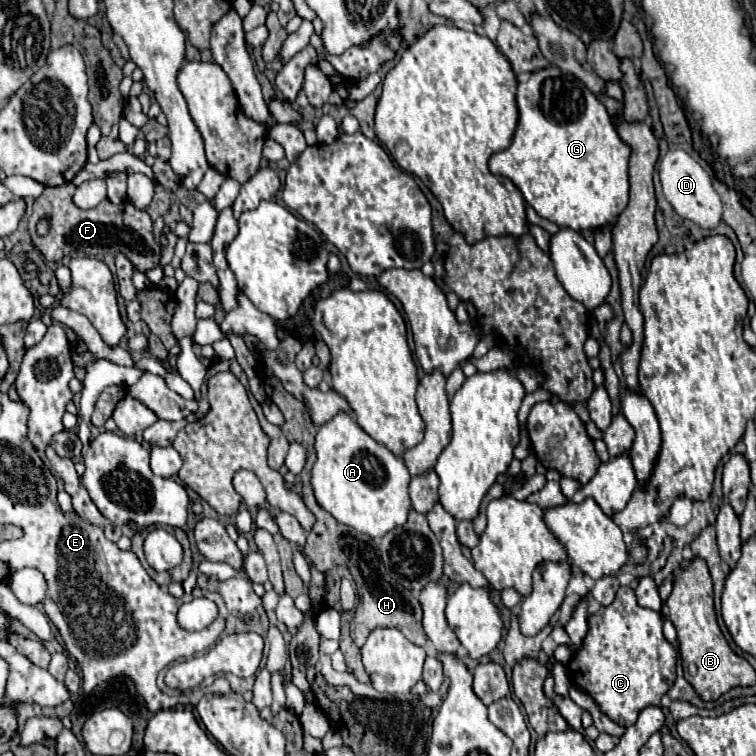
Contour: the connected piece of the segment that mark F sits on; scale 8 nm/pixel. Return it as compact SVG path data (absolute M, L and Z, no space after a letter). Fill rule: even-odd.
M72 182L58 187L46 187L44 192L36 198L32 206L32 216L28 220L28 232L32 244L44 254L48 264L60 264L66 256L90 256L100 258L104 254L124 254L136 270L144 272L154 268L160 262L162 248L152 232L152 218L146 210L138 210L130 200L116 206L110 200L104 200L92 210L80 210L72 204L72 196L76 186ZM40 218L50 220L50 232L40 238L36 234L36 222Z

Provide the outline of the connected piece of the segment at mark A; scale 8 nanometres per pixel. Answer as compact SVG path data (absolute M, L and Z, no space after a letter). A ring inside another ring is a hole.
M338 412L332 420L322 424L316 430L314 440L316 450L316 462L312 466L312 486L314 494L318 494L318 504L330 512L338 522L352 526L354 530L360 530L362 534L368 534L372 538L384 536L388 530L402 526L406 522L408 510L410 510L410 496L408 496L408 482L410 472L402 458L394 456L388 448L374 442L354 420L348 412Z

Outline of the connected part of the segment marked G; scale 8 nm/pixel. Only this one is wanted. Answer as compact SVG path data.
M556 66L536 70L530 74L528 82L520 82L516 102L520 112L518 128L510 148L490 158L490 172L512 180L522 192L526 204L530 204L538 216L558 224L560 228L572 228L576 232L596 230L616 220L628 204L630 150L614 130L606 106L584 86L584 82L560 72Z

